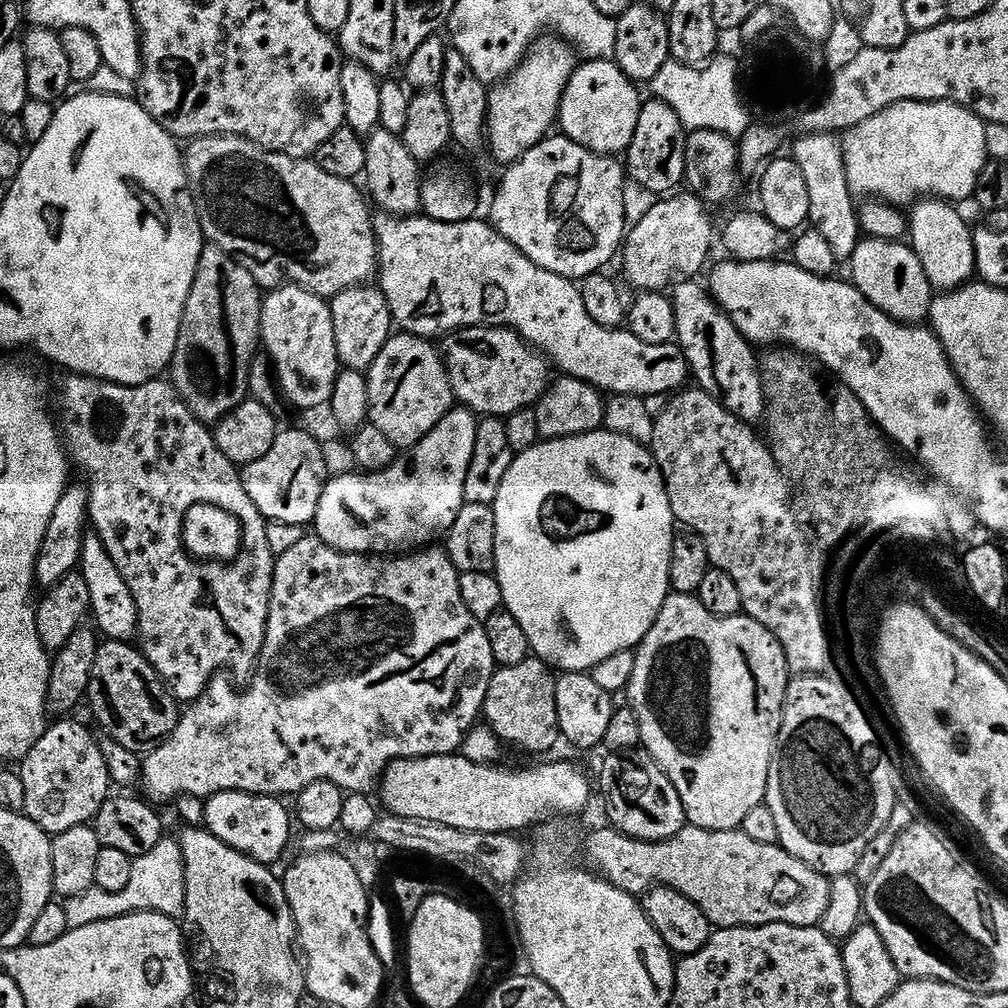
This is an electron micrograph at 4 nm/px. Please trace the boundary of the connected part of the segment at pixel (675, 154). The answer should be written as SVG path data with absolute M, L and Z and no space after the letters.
M648 98L641 103L638 114L638 130L634 130L634 142L630 142L626 153L626 172L644 190L664 196L684 180L686 170L686 130L682 126L682 118L666 106L666 102Z

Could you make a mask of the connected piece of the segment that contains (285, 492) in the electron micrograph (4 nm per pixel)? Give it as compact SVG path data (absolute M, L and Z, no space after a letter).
M299 428L279 431L270 450L244 470L246 494L264 518L273 523L305 527L315 521L318 498L328 481L323 445Z

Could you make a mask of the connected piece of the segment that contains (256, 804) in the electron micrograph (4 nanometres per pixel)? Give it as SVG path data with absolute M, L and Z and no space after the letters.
M218 792L204 800L204 823L214 838L222 838L226 846L254 858L260 864L276 866L280 860L280 855L288 846L288 839L292 836L292 826L294 827L294 816L283 799L274 796L263 796L262 794L250 794L249 792Z

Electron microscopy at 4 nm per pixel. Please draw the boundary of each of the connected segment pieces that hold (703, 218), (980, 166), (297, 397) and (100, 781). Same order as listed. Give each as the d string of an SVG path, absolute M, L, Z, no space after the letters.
M678 195L657 199L657 204L633 228L631 225L627 229L622 245L624 276L640 292L664 292L681 278L699 277L699 272L703 270L712 252L709 209L697 196Z
M907 100L906 102L898 102L889 108L884 108L878 114L874 114L874 118L870 118L866 122L848 129L843 137L842 147L846 168L846 182L850 186L853 197L884 200L887 204L895 204L897 206L908 206L921 198L939 198L949 202L971 201L976 194L978 174L982 174L985 164L989 161L989 156L986 152L986 130L984 126L985 121L973 114L968 108L951 104L949 100Z
M296 284L271 289L263 297L260 306L260 338L263 351L274 369L283 399L291 407L293 404L296 410L303 410L331 401L334 382L342 371L342 365L334 342L332 310L325 297L315 296L313 292L307 292L305 288L300 288Z
M76 718L57 719L44 731L42 738L38 738L34 750L18 764L18 775L22 778L22 786L26 786L23 815L49 834L95 821L98 810L110 795L100 740L92 737L86 725L72 719Z

